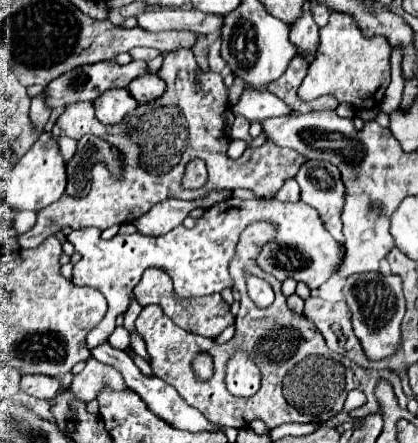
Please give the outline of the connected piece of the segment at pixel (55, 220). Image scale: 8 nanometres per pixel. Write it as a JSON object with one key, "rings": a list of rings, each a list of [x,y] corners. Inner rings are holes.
{"rings":[[[175,50],[165,56],[159,78],[165,80],[167,90],[161,98],[141,104],[133,110],[133,116],[117,126],[105,126],[97,122],[91,102],[75,102],[65,108],[53,126],[53,136],[69,136],[79,140],[83,134],[95,134],[123,152],[125,168],[119,178],[111,176],[103,162],[95,164],[93,186],[87,196],[61,196],[57,202],[47,206],[37,214],[37,224],[19,236],[21,248],[37,248],[45,238],[63,230],[63,226],[77,228],[99,228],[105,230],[113,224],[131,224],[141,214],[149,212],[157,202],[179,198],[197,200],[212,190],[249,189],[257,198],[273,198],[273,194],[283,186],[283,182],[297,174],[305,156],[297,150],[281,148],[267,140],[259,148],[247,148],[241,158],[227,156],[229,136],[225,134],[223,114],[229,108],[229,88],[223,84],[221,74],[201,72],[191,50]],[[191,158],[201,158],[207,164],[209,180],[201,190],[183,190],[181,176],[183,168]]]}

